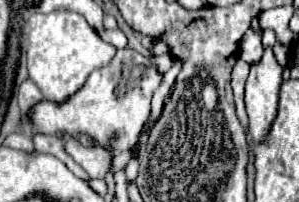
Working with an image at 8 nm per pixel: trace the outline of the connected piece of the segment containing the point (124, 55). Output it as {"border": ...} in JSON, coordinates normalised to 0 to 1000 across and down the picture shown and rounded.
{"border":[[[405,243],[391,252],[365,332],[344,332],[338,351],[311,351],[298,371],[284,431],[258,450],[258,470],[244,470],[231,510],[204,510],[204,530],[191,530],[191,510],[164,510],[157,490],[124,510],[97,559],[110,658],[244,668],[244,649],[284,649],[291,668],[311,668],[311,688],[338,688],[338,708],[391,668],[391,728],[378,728],[371,748],[368,837],[385,861],[418,837],[438,787],[438,728],[452,718],[478,619],[505,569],[505,480],[538,401],[545,371],[525,351],[505,282],[485,282],[438,243]]]}

